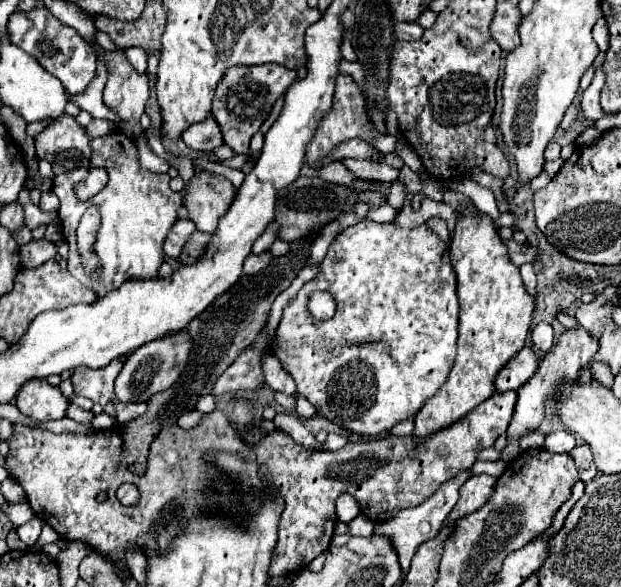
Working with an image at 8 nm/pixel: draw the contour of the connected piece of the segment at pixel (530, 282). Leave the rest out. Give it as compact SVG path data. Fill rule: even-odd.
M520 265L520 273L522 273L522 279L524 279L524 285L526 289L536 295L536 273L534 273L534 267L532 265Z

